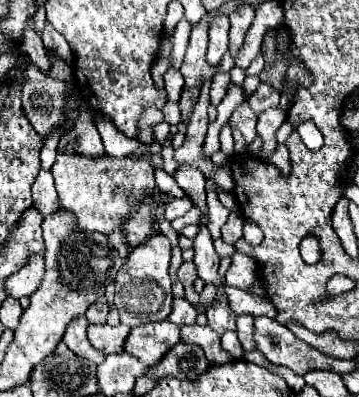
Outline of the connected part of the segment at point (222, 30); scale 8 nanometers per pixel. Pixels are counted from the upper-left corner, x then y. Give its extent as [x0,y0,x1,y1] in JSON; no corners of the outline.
[206,16,228,64]

